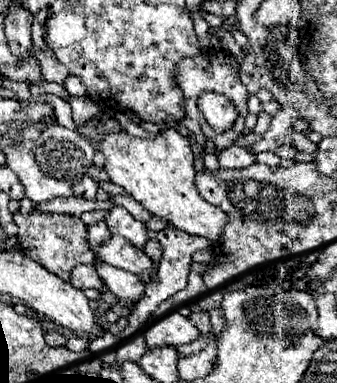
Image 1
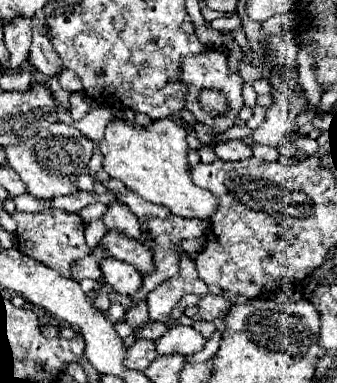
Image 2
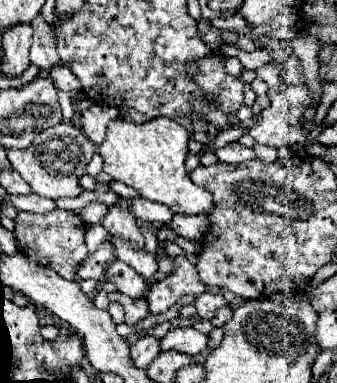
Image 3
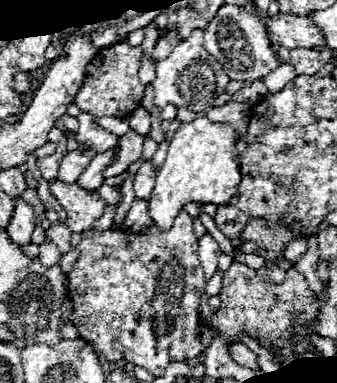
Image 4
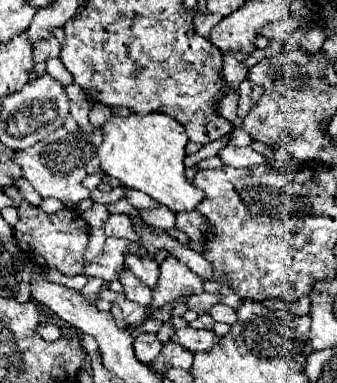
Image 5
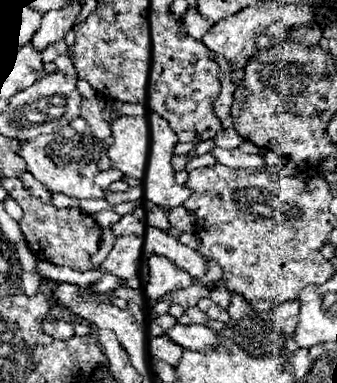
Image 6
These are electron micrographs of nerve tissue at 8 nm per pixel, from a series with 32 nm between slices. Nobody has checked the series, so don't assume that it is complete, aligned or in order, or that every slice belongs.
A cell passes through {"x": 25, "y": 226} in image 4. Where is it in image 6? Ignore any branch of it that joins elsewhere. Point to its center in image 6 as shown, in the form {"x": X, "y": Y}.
{"x": 199, "y": 338}

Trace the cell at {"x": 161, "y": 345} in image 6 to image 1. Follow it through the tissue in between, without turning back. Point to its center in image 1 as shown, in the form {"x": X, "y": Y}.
{"x": 160, "y": 364}

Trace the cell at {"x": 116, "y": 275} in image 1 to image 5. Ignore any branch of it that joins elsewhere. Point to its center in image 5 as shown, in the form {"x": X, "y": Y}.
{"x": 134, "y": 289}

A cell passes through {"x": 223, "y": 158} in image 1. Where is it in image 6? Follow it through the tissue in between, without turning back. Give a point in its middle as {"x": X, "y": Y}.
{"x": 235, "y": 159}

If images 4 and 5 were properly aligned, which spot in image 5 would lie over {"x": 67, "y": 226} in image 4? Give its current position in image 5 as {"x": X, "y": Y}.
{"x": 195, "y": 295}

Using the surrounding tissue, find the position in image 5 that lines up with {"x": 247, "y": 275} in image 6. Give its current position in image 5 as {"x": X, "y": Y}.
{"x": 257, "y": 279}

